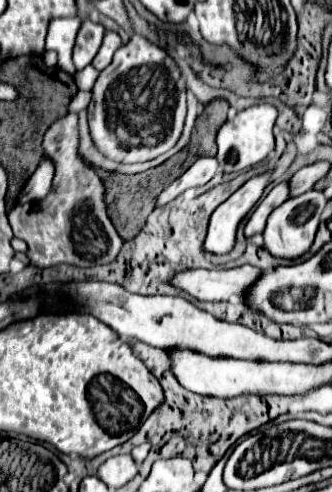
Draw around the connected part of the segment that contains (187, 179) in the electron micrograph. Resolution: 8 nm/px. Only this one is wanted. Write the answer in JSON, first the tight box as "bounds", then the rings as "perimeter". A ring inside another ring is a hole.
{"bounds":[157,158,219,206],"perimeter":[[[199,158],[181,178],[177,178],[173,184],[169,184],[157,198],[157,206],[163,206],[177,198],[181,192],[185,192],[191,186],[203,186],[207,184],[219,170],[217,158]]]}

